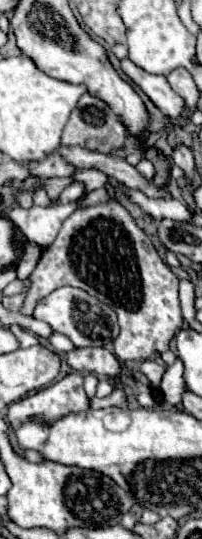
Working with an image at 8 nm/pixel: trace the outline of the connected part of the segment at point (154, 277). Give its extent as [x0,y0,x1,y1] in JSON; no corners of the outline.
[21,200,183,377]

